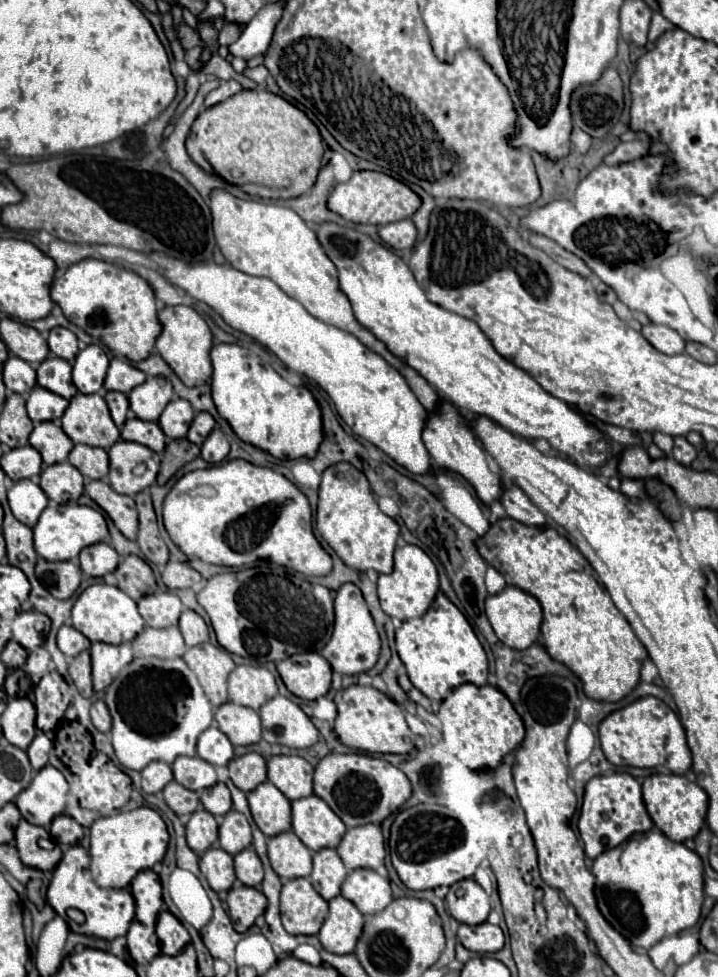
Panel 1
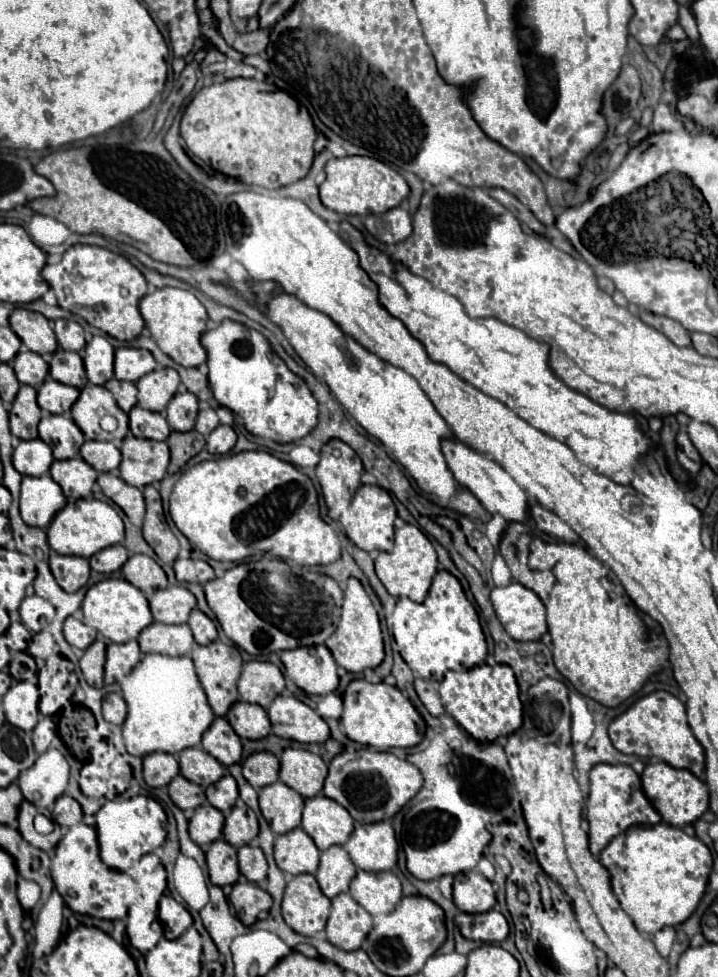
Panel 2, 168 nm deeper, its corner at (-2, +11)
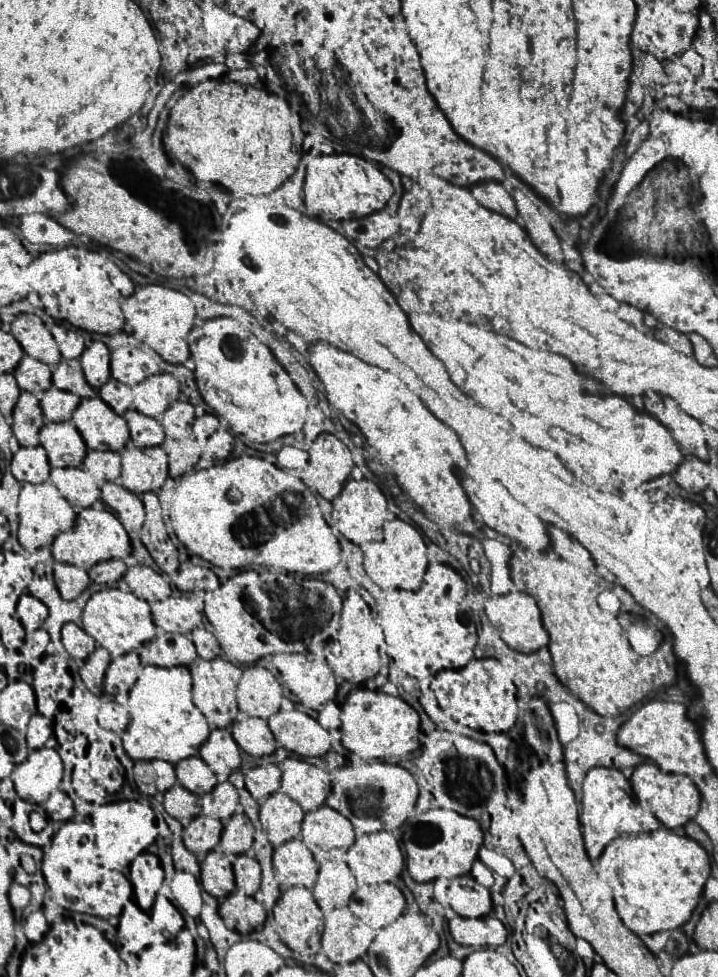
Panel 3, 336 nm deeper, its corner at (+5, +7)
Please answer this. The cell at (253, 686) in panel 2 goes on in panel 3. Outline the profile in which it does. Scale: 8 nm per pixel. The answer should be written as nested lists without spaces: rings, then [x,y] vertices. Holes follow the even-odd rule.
[[[248,666],[244,668],[236,698],[240,710],[248,716],[268,718],[280,710],[282,686],[270,670],[262,666]]]

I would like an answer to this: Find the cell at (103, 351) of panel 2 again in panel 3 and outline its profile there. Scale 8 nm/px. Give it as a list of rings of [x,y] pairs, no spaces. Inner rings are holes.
[[[94,340],[80,356],[84,378],[92,388],[100,388],[110,380],[110,350],[104,342]]]

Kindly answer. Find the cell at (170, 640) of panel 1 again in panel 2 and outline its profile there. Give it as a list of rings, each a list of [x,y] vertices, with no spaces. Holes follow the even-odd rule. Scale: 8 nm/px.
[[[149,624],[137,638],[141,652],[159,652],[167,656],[189,654],[195,640],[187,624]]]

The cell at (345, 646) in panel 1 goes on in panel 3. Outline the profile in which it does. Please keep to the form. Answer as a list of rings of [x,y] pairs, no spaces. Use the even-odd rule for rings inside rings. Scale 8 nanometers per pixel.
[[[346,592],[344,594],[344,608],[342,608],[342,620],[340,620],[340,636],[338,636],[340,652],[332,654],[328,660],[332,672],[348,680],[352,684],[362,684],[368,678],[374,678],[380,670],[380,656],[378,656],[378,644],[374,640],[374,620],[370,606],[364,602],[364,598],[358,592]]]

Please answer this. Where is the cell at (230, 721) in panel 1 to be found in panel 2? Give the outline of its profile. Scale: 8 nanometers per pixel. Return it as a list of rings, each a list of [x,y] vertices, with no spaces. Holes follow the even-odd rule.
[[[235,702],[227,712],[227,722],[237,732],[239,738],[259,740],[271,732],[271,724],[267,720],[267,710],[259,704],[251,702]]]

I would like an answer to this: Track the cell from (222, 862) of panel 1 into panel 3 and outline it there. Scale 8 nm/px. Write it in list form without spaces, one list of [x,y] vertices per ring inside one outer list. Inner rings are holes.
[[[208,852],[202,860],[202,876],[200,876],[202,888],[214,896],[222,898],[234,890],[234,872],[232,862],[222,852]]]

